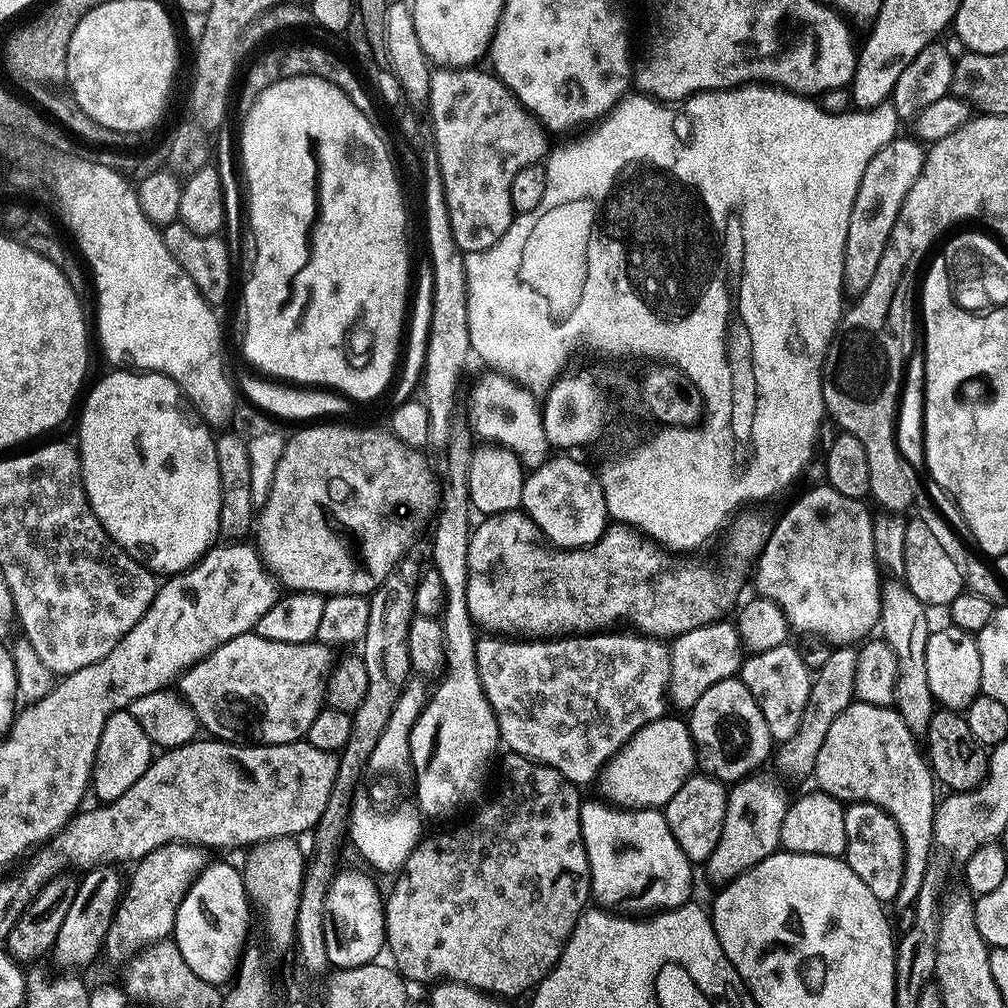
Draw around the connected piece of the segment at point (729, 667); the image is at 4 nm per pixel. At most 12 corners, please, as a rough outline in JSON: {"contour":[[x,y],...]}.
{"contour":[[735,623],[671,641],[674,704],[691,707],[746,659]]}

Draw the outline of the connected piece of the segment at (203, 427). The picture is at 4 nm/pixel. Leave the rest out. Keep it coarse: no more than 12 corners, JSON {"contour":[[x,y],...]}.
{"contour":[[161,372],[79,409],[86,498],[149,572],[220,536],[213,429]]}

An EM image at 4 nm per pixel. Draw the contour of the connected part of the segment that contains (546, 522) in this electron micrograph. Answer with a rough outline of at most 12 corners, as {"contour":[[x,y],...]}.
{"contour":[[568,454],[525,475],[523,511],[549,545],[610,523],[597,473]]}

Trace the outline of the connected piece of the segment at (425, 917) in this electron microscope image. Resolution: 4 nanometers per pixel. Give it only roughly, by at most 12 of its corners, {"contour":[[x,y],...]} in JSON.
{"contour":[[577,785],[500,793],[386,898],[405,981],[531,993],[589,907]]}

